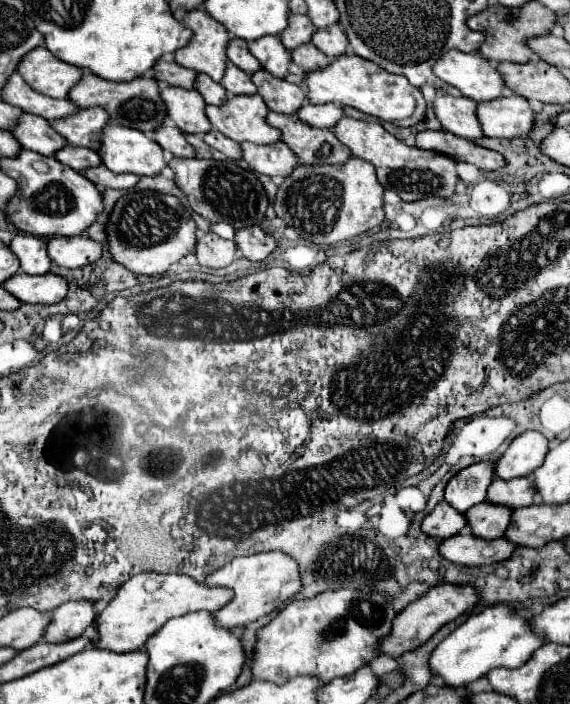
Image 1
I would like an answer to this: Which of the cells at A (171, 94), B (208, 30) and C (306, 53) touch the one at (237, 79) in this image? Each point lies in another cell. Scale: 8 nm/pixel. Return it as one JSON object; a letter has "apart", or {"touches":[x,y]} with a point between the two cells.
{"A":"apart","B":{"touches":[224,71]},"C":"apart"}

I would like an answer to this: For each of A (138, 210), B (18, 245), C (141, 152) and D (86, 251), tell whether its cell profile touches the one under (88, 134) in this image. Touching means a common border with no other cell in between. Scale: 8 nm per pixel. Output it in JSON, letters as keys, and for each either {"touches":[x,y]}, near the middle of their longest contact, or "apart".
{"A":"apart","B":"apart","C":{"touches":[100,138]},"D":"apart"}

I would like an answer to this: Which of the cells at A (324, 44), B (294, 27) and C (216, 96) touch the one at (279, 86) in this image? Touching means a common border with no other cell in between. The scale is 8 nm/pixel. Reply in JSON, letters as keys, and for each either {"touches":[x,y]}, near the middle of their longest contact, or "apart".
{"A":"apart","B":"apart","C":"apart"}

